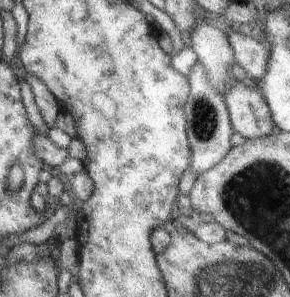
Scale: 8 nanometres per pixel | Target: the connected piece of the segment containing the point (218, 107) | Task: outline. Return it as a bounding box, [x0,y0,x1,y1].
[185,60,234,176]

